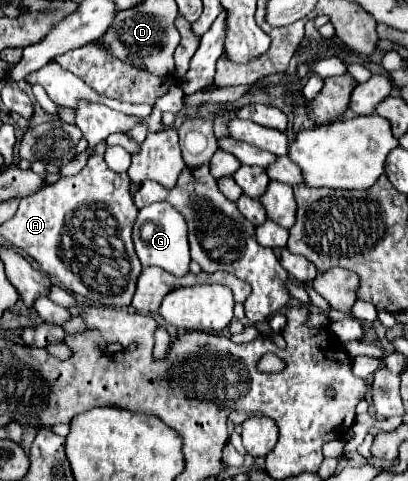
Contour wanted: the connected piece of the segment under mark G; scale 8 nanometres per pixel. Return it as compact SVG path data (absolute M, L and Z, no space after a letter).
M152 203L150 207L140 209L138 219L134 223L134 247L142 267L156 265L166 269L172 275L186 275L190 265L190 249L188 249L188 229L184 217L170 203Z

